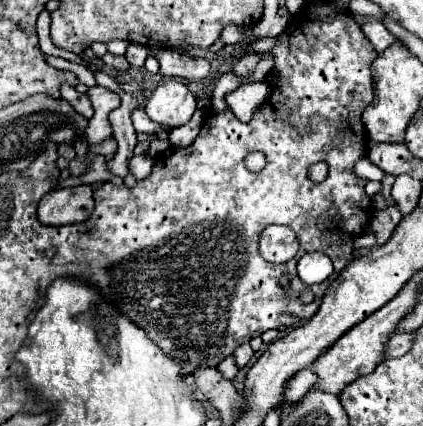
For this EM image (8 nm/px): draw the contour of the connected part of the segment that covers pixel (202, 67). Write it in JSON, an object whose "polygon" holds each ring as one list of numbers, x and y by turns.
{"polygon":[[156,50,156,58,160,62,160,74,172,78,186,80,204,80,210,72,210,62,202,58,192,58,186,54,178,54,174,50]]}

